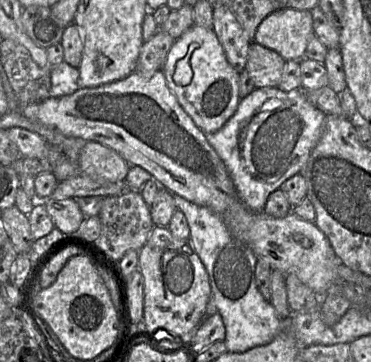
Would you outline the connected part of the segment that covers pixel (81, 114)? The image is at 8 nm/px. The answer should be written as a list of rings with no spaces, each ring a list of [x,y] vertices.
[[[162,70],[147,74],[133,72],[126,78],[112,83],[93,88],[79,88],[71,95],[49,97],[39,103],[23,105],[20,111],[27,118],[35,119],[64,136],[95,141],[113,149],[130,165],[139,166],[149,172],[173,195],[179,195],[190,202],[209,208],[222,219],[231,236],[249,247],[258,259],[264,259],[273,270],[279,270],[283,274],[295,274],[316,295],[324,296],[337,282],[340,260],[314,221],[299,218],[293,210],[283,218],[274,218],[264,211],[254,212],[244,204],[223,161],[208,143],[207,134],[195,125],[181,107],[169,89]]]

